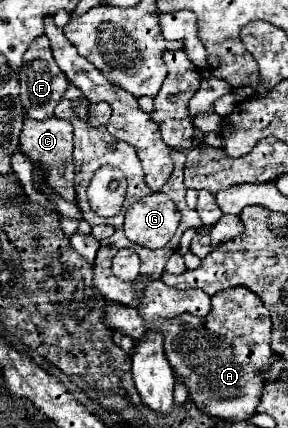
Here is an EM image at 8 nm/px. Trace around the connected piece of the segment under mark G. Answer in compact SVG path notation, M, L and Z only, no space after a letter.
M152 193L128 207L124 233L136 245L160 249L176 233L180 219L180 211L168 195Z

